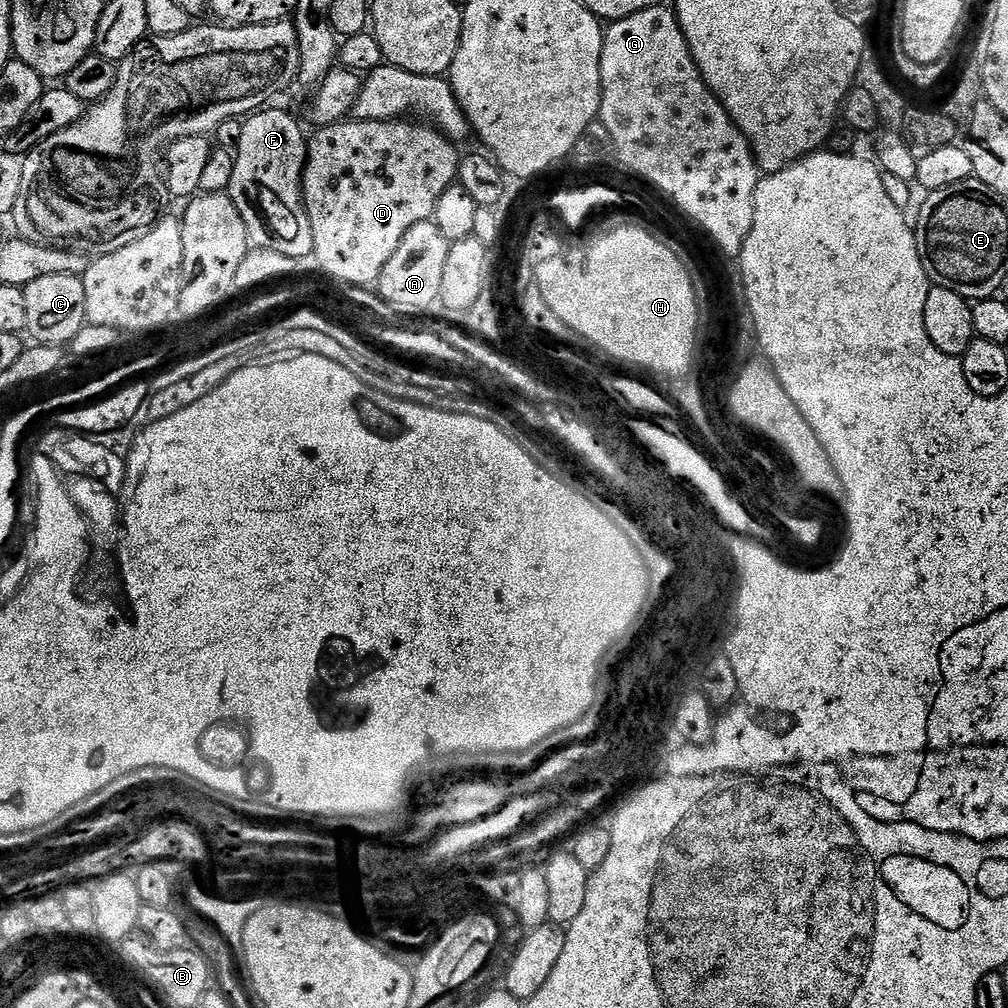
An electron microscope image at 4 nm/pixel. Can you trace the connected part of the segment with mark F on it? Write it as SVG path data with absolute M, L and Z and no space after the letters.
M265 107L243 121L242 138L234 151L234 178L227 194L254 233L255 247L276 250L304 262L316 250L314 230L304 205L304 163L308 161L309 137L304 136L290 113L276 107Z

